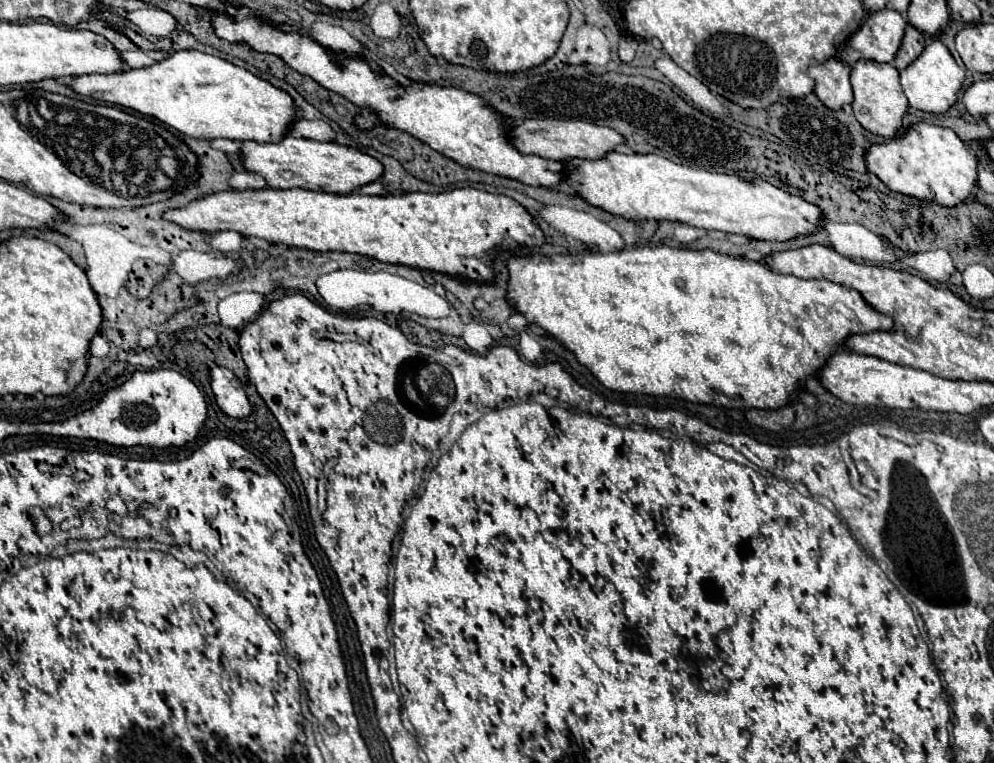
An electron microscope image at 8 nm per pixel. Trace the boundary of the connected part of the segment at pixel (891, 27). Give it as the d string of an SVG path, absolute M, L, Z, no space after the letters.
M890 8L870 14L848 40L848 62L860 59L892 62L900 48L904 28L906 20Z

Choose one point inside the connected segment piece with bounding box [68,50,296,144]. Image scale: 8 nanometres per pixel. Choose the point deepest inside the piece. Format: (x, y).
(202, 96)

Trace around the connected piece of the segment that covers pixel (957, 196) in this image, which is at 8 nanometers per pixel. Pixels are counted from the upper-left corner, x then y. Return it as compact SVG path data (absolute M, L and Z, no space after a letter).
M918 122L904 136L884 144L874 144L866 154L868 172L876 174L890 190L928 200L940 206L956 206L964 202L976 188L978 158L956 136L954 130Z

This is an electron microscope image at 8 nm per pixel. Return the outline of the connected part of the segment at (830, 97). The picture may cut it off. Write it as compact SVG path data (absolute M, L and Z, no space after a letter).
M830 58L824 64L816 64L808 68L808 74L816 80L814 94L826 104L830 110L838 110L846 104L852 104L852 86L850 86L850 66Z

